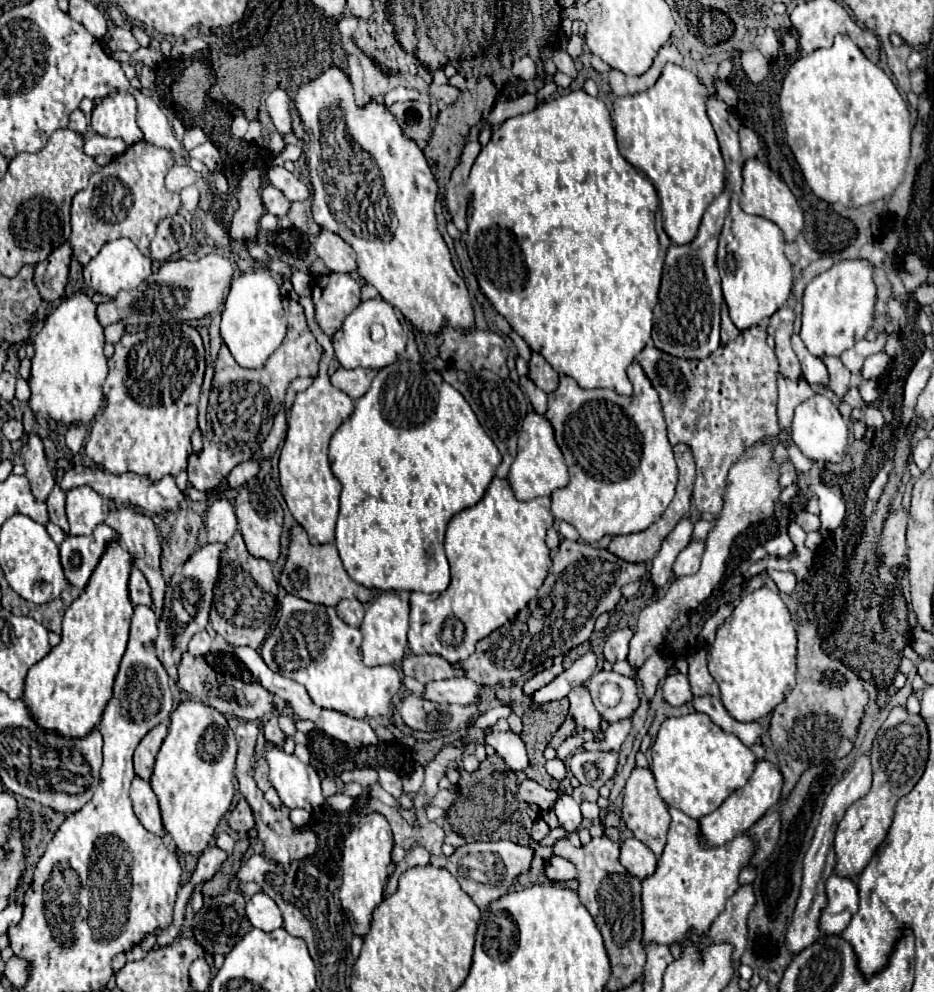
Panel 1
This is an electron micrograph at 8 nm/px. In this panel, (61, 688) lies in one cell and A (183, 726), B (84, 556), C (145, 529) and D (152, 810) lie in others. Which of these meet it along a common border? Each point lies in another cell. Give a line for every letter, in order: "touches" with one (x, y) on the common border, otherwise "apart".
A: apart
B: touches (99, 562)
C: touches (127, 551)
D: apart

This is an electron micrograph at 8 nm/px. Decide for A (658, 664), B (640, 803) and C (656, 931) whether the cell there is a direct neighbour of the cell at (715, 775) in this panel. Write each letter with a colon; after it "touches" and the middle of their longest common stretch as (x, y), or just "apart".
A: apart
B: touches (657, 787)
C: touches (682, 811)

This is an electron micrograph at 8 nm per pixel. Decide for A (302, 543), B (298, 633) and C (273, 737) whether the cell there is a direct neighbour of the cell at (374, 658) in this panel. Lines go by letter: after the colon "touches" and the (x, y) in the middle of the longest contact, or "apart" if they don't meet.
A: touches (372, 599)
B: touches (362, 657)
C: apart

